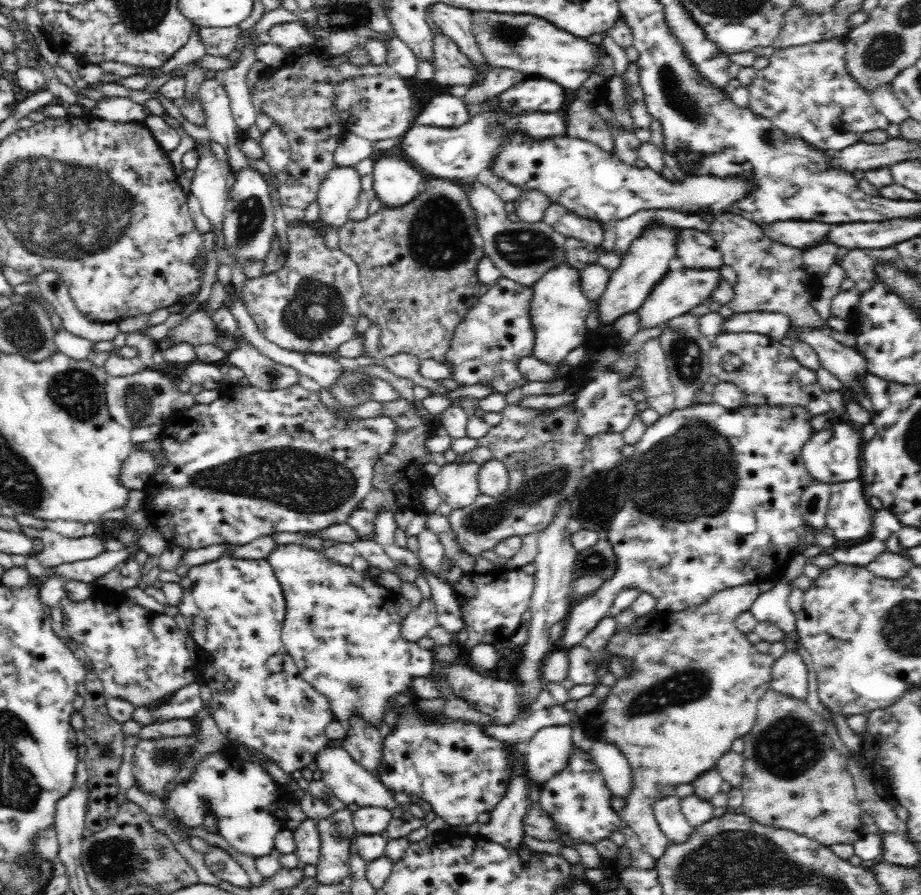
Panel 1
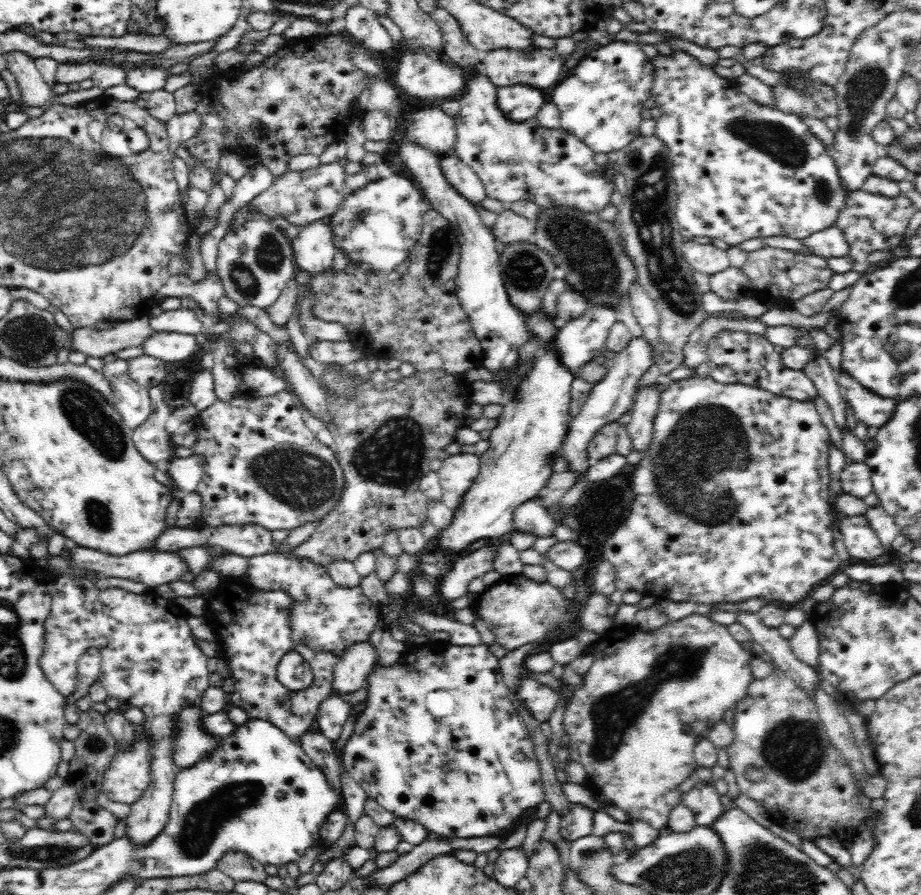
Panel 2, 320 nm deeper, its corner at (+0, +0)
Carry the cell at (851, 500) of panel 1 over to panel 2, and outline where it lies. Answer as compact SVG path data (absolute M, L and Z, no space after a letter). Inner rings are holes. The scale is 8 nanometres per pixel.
M841 516L837 528L843 534L842 543L847 547L853 562L870 563L885 554L885 546L865 516Z

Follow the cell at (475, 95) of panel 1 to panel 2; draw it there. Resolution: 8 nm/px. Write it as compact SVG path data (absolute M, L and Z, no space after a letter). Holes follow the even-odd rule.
M535 47L530 52L522 52L515 48L496 48L482 54L482 70L498 87L510 87L517 84L528 84L536 88L548 88L547 91L561 80L565 65L562 57L554 48Z

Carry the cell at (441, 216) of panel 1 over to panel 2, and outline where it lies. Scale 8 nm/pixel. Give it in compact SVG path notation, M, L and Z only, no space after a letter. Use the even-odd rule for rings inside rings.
M428 206L425 207L423 213L425 220L424 228L421 234L421 237L418 239L418 242L413 246L413 249L410 251L408 258L401 264L396 267L396 270L393 270L389 273L382 273L382 271L371 272L366 271L362 265L356 265L356 263L348 263L345 270L340 274L335 274L332 269L328 269L325 273L319 274L318 276L310 278L310 280L301 280L300 278L294 278L288 281L286 288L282 290L281 295L277 298L277 302L272 304L271 307L267 308L267 313L270 315L271 320L274 324L278 326L285 326L288 322L288 319L292 316L292 313L295 311L295 308L299 306L301 301L308 295L313 295L313 303L311 305L312 314L315 317L318 317L320 320L325 320L328 322L338 322L343 324L346 329L348 329L348 334L352 338L352 342L355 346L364 351L364 357L367 359L396 359L401 363L408 363L416 369L416 371L430 371L435 369L445 369L446 372L460 375L466 373L469 370L476 369L481 365L480 357L480 343L476 338L472 327L470 326L469 320L462 309L459 298L457 297L457 286L454 282L457 272L457 264L459 263L460 258L460 243L457 239L456 229L448 222L448 219L444 218L437 210L434 210Z

